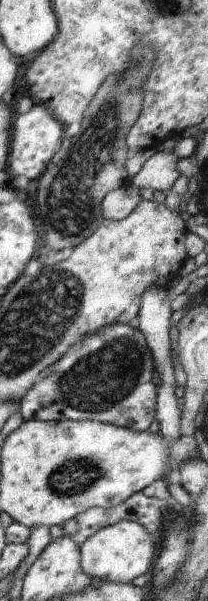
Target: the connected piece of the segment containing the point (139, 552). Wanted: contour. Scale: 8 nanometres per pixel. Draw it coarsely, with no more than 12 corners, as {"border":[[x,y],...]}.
{"border":[[126,520],[80,543],[104,583],[151,575],[154,538]]}

